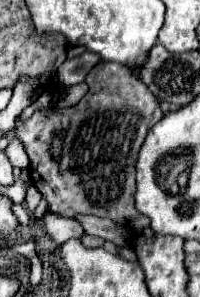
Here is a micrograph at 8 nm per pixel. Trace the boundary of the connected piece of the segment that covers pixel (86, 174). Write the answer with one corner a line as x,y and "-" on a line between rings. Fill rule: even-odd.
100,62
92,68
86,82
90,86
86,98
82,98
82,102
78,102
76,106
62,110
62,114
52,112
50,116
46,116
48,110
42,110
42,112
34,112
28,120
16,118
16,136
24,144
26,154
30,158
30,178
34,186
40,190
40,194
46,198
52,214
58,214
64,218
74,218
76,214
98,216
98,218
110,218
122,226
134,226
138,218
138,210
134,208
136,158
148,130
156,122
160,122
164,114
158,106
156,96
148,90
148,86
144,86
142,80
132,78
126,66
120,66
114,62
-
60,126
64,126
62,130
66,140
64,140
64,154
56,162
50,158
48,146
54,130
58,130

